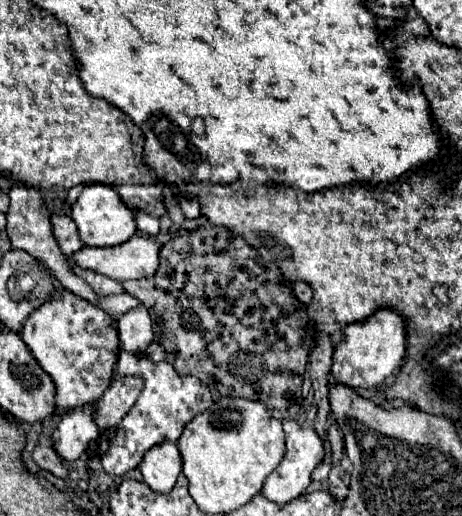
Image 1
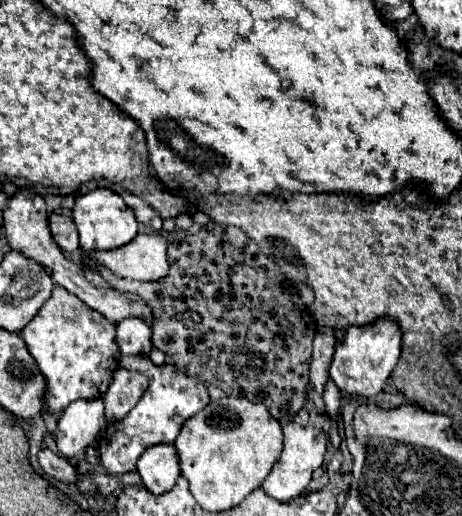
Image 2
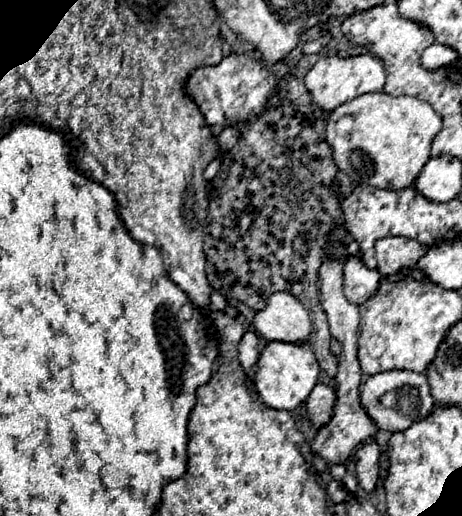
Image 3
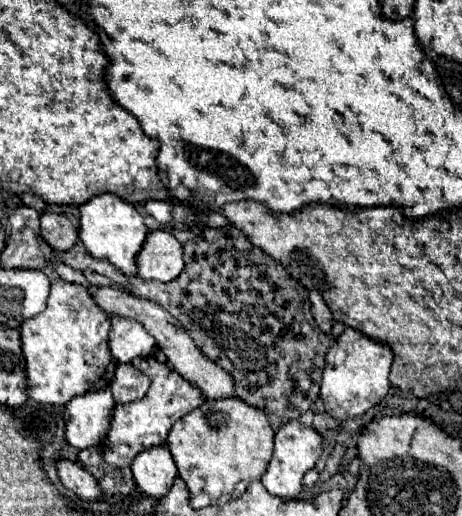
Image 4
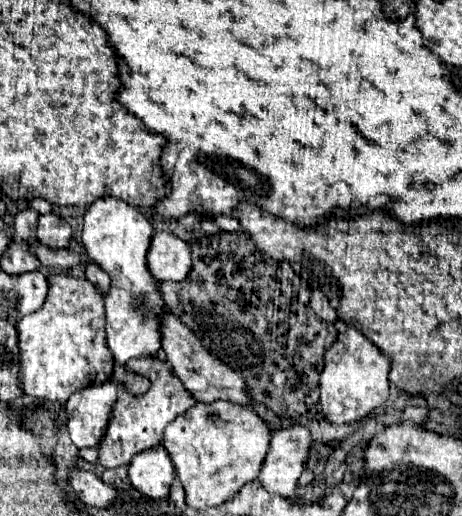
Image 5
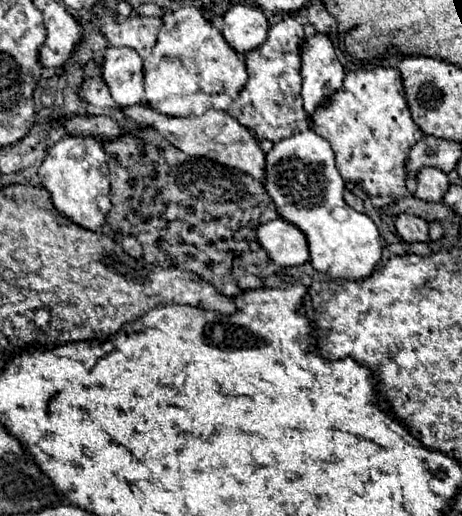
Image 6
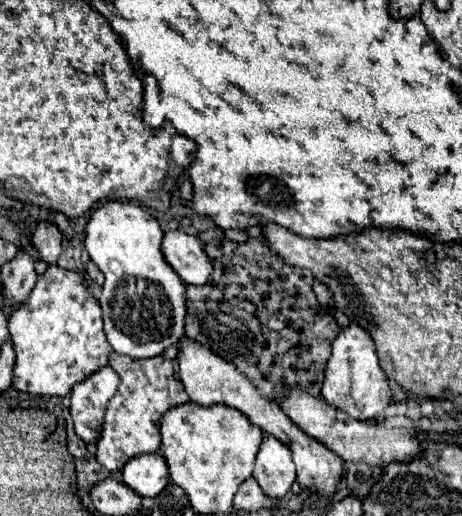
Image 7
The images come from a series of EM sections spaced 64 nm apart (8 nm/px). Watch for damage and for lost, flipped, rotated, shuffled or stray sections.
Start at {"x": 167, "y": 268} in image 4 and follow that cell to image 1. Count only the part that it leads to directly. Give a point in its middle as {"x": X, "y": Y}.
{"x": 139, "y": 258}

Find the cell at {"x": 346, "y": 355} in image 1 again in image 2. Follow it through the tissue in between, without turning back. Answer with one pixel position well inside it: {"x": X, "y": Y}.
{"x": 365, "y": 358}

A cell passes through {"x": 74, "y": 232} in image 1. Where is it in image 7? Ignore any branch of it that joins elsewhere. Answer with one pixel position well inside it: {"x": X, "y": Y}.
{"x": 48, "y": 239}

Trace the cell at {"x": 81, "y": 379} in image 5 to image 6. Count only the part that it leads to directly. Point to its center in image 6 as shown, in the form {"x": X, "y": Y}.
{"x": 366, "y": 122}

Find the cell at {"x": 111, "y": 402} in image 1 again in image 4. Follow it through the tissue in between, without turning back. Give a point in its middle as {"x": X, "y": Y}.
{"x": 129, "y": 385}

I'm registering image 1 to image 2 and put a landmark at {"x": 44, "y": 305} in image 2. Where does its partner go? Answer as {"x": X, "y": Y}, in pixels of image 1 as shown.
{"x": 44, "y": 305}

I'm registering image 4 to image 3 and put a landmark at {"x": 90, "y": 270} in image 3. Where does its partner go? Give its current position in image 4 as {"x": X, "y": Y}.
{"x": 313, "y": 143}

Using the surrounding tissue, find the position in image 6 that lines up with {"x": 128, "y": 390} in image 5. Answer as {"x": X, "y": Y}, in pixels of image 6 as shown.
{"x": 289, "y": 101}

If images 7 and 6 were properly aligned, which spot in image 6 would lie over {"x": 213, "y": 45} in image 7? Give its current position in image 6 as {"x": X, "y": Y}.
{"x": 312, "y": 456}

